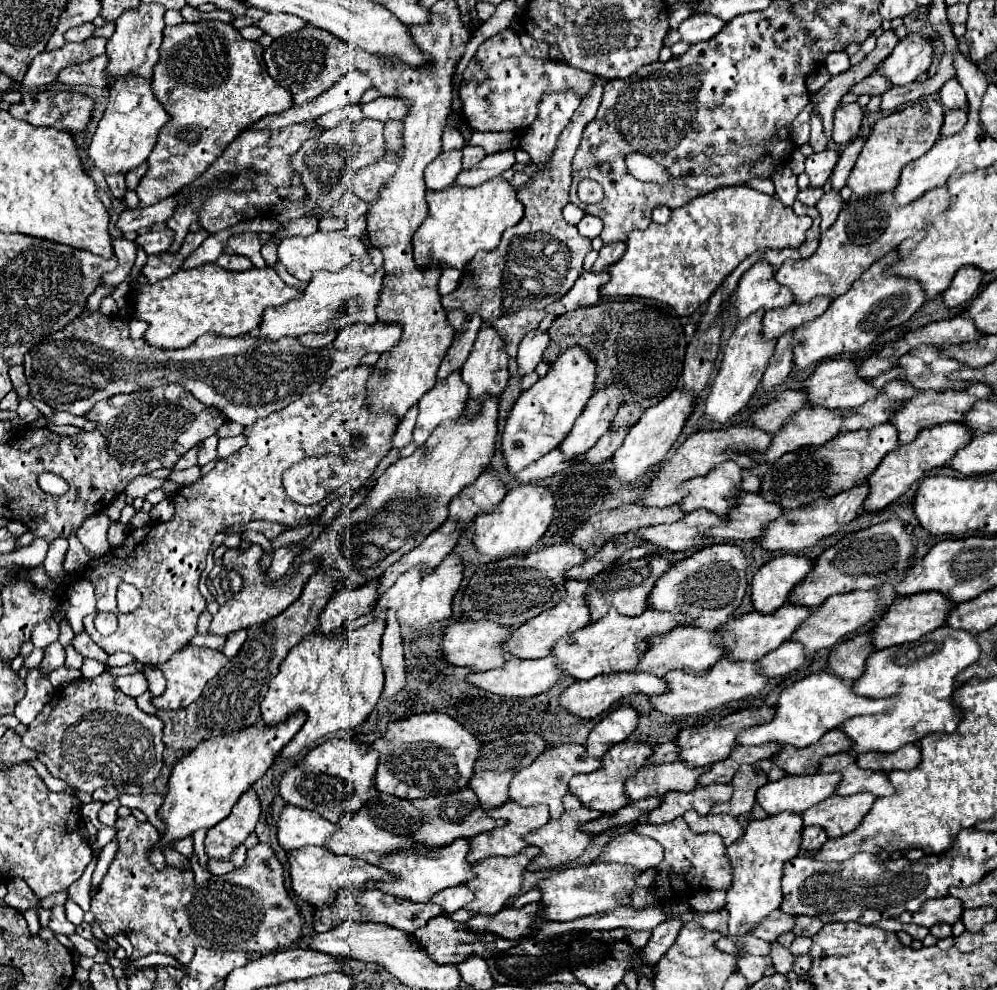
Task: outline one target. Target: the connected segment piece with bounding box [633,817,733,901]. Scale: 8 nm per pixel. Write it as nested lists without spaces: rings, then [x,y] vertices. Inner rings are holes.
[[[677,817],[675,821],[663,825],[639,823],[633,831],[647,835],[665,847],[665,859],[657,865],[659,875],[651,885],[651,893],[655,895],[655,899],[679,899],[685,897],[687,889],[725,889],[725,883],[731,883],[733,867],[727,855],[727,845],[721,843],[723,839],[719,839],[719,835],[695,833],[687,827],[683,817]]]

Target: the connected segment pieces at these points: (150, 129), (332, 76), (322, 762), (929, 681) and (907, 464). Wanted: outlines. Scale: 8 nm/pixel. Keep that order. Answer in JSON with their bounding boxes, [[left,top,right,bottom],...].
[[89,79,169,175],[263,27,347,107],[279,739,379,823],[841,625,981,753],[863,423,973,511]]

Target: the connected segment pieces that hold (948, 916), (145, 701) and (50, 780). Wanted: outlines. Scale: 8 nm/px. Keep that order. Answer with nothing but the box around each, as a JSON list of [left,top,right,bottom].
[[899,897,963,927],[135,691,159,713],[28,759,73,793]]

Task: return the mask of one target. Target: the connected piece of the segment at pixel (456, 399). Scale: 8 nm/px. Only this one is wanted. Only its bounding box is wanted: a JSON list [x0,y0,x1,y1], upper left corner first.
[413,375,467,449]

